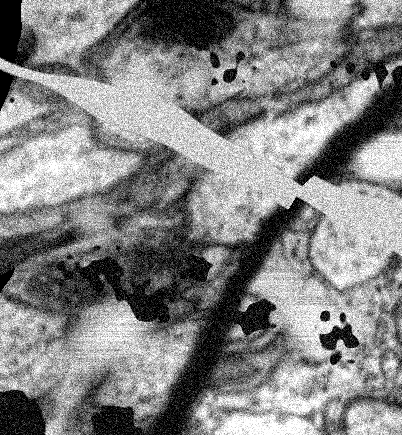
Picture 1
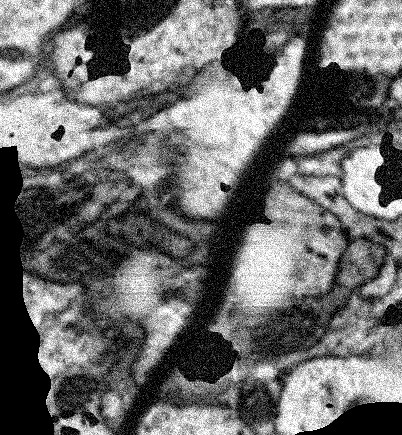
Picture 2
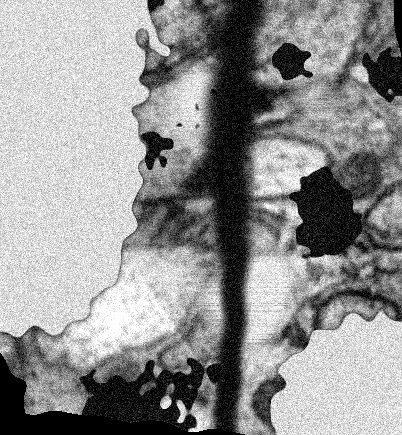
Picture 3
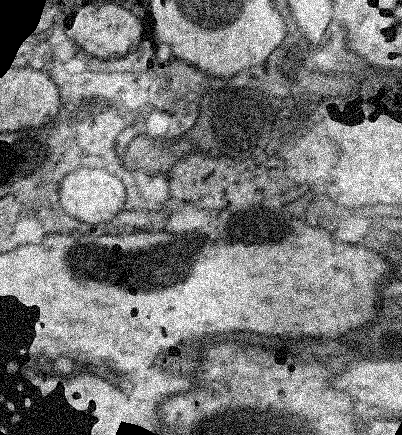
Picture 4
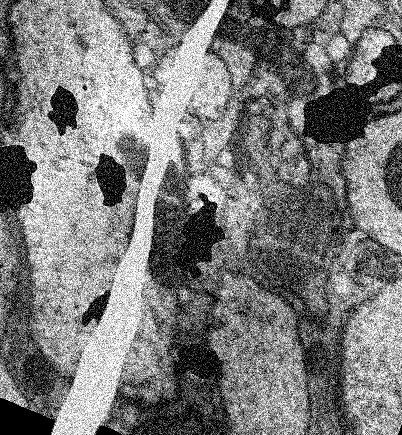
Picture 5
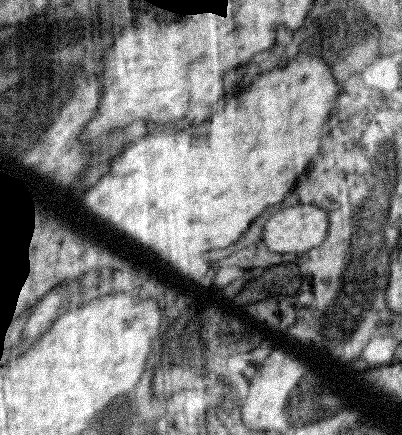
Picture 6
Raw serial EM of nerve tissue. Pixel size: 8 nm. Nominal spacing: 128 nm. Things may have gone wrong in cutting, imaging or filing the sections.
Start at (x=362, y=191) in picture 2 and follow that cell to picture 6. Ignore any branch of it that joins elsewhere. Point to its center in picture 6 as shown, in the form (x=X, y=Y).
(x=299, y=229)

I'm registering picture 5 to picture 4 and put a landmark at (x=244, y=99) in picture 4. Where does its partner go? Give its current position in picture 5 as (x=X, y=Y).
(x=337, y=221)

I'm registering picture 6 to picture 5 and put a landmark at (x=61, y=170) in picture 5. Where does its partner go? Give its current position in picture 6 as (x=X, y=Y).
(x=174, y=193)

